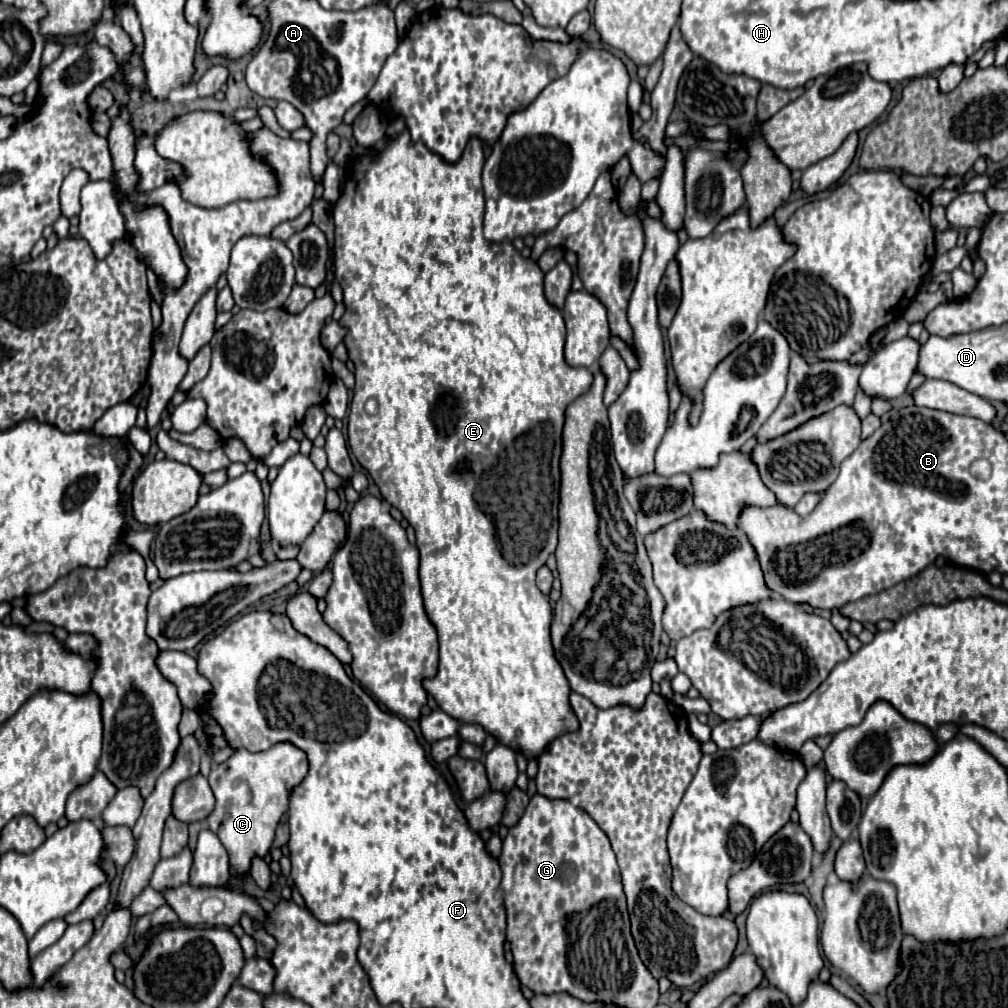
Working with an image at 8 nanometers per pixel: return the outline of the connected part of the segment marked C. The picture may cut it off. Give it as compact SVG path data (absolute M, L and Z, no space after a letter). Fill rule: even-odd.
M287 742L257 754L249 754L249 750L241 748L223 764L211 766L207 780L215 794L215 808L203 822L225 846L233 878L245 878L251 870L251 860L265 858L269 854L279 818L287 812L289 790L297 786L305 774L305 752Z

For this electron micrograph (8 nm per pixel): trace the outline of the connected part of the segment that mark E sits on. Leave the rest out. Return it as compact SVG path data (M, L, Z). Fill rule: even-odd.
M407 130L397 140L391 140L389 144L381 144L377 156L361 156L353 160L347 168L347 182L345 182L343 194L333 204L334 268L335 276L345 296L343 302L347 306L347 312L341 318L341 324L349 330L345 336L345 346L349 350L351 362L355 364L355 380L357 380L355 394L349 408L349 444L353 454L361 462L361 466L371 474L371 478L379 486L383 498L391 506L395 506L403 514L403 518L415 528L417 548L421 552L419 580L421 580L421 592L425 600L425 612L431 624L435 626L437 640L439 640L439 674L431 680L425 680L423 686L427 694L435 698L435 702L445 714L449 714L457 722L471 722L471 724L483 726L483 730L495 736L499 744L519 750L527 760L531 760L547 752L549 744L555 738L579 730L579 722L569 704L571 688L551 646L549 616L553 618L553 612L549 606L549 598L535 584L535 572L546 564L548 557L555 553L558 544L557 514L553 510L555 508L553 502L559 502L561 440L557 436L561 436L561 430L563 430L565 406L569 406L569 402L573 402L577 396L589 390L593 382L593 374L587 368L567 366L563 356L565 322L561 312L545 300L543 272L537 266L537 262L529 258L521 258L521 254L509 242L493 244L483 238L483 210L485 210L485 198L483 198L483 186L481 186L483 164L485 164L485 152L483 152L481 140L477 138L473 138L467 144L459 162L447 164L437 154L429 152L423 144L411 142L411 136ZM369 398L375 398L379 402L379 410L373 416L365 412L365 402Z

